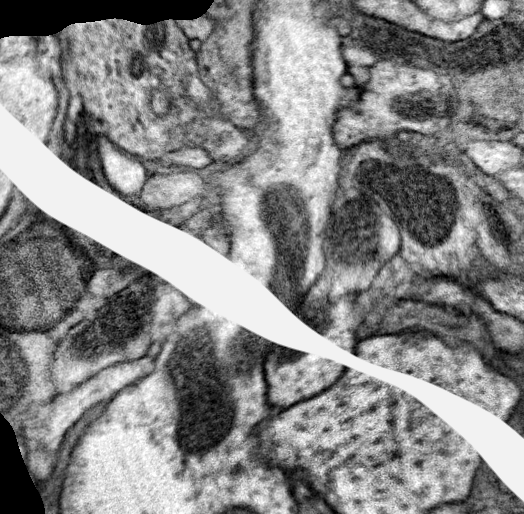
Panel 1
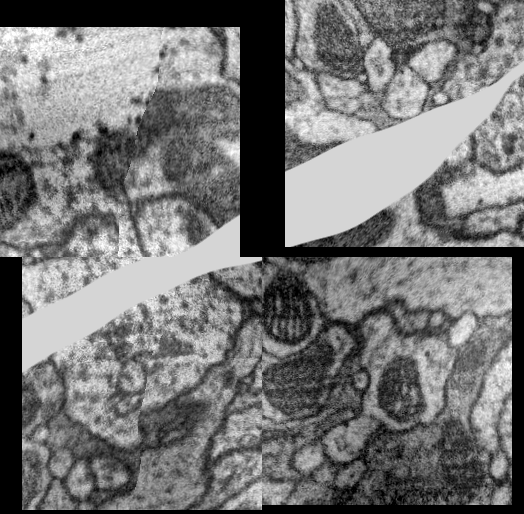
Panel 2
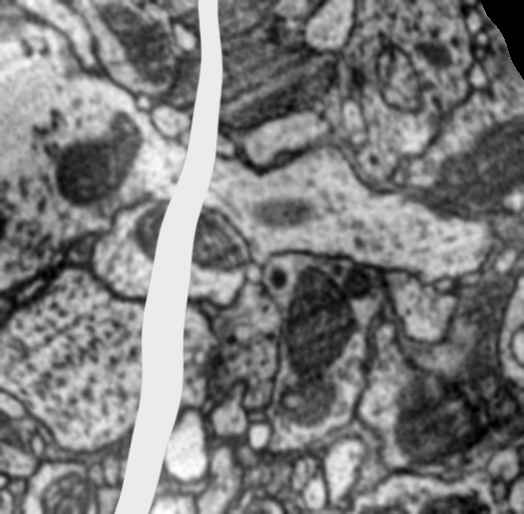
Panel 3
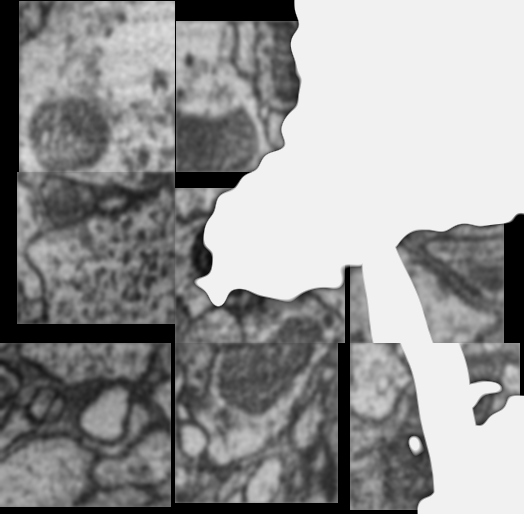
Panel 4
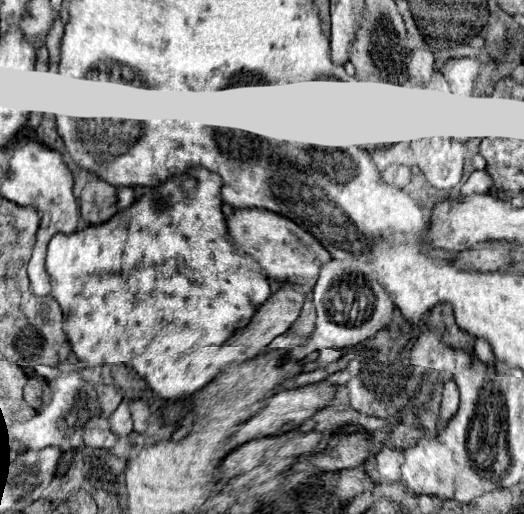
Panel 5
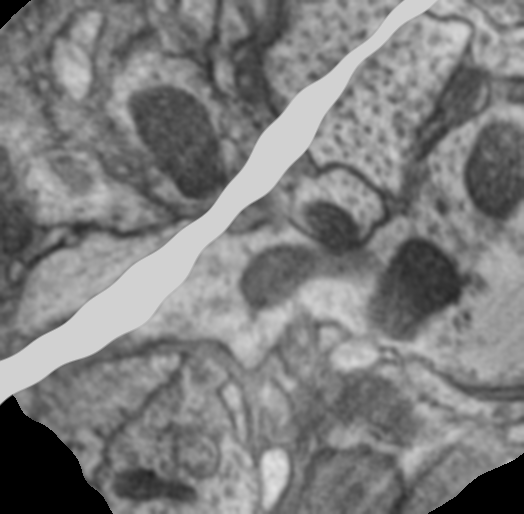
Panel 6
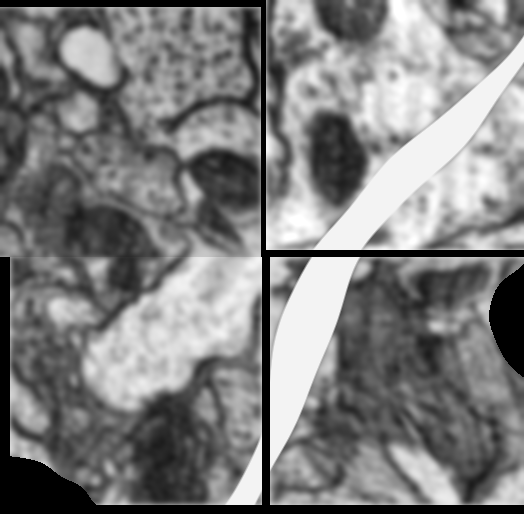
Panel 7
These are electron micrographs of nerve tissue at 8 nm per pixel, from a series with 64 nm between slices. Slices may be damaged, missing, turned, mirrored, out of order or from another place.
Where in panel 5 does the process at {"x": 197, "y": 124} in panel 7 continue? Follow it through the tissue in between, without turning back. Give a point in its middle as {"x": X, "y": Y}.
{"x": 283, "y": 248}

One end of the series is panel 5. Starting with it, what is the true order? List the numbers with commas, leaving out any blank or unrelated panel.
5, 2, 1, 6, 4, 3, 7

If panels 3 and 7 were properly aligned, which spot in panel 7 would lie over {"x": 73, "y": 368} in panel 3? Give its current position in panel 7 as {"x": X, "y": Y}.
{"x": 176, "y": 21}

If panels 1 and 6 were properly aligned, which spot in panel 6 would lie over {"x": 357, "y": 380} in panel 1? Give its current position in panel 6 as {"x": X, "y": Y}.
{"x": 338, "y": 148}

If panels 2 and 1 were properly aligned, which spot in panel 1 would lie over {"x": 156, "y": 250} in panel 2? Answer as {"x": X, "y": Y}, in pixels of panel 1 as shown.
{"x": 318, "y": 381}

